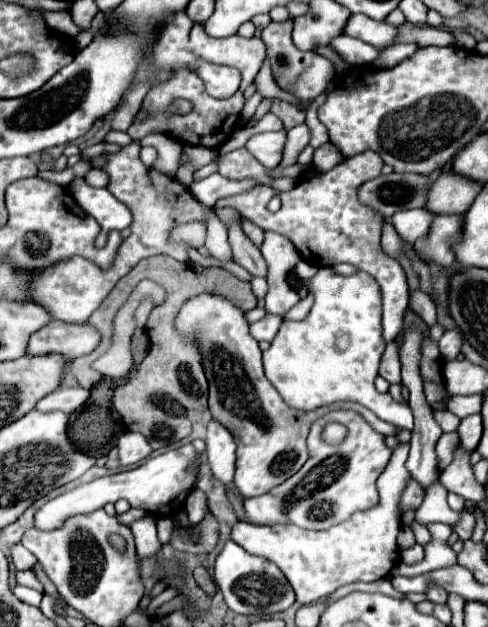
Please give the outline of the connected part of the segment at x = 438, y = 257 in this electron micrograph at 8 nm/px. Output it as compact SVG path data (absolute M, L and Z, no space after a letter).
M437 215L429 235L415 243L415 249L431 257L435 263L443 267L455 267L457 259L453 253L455 241L459 241L463 231L463 217L465 215Z

